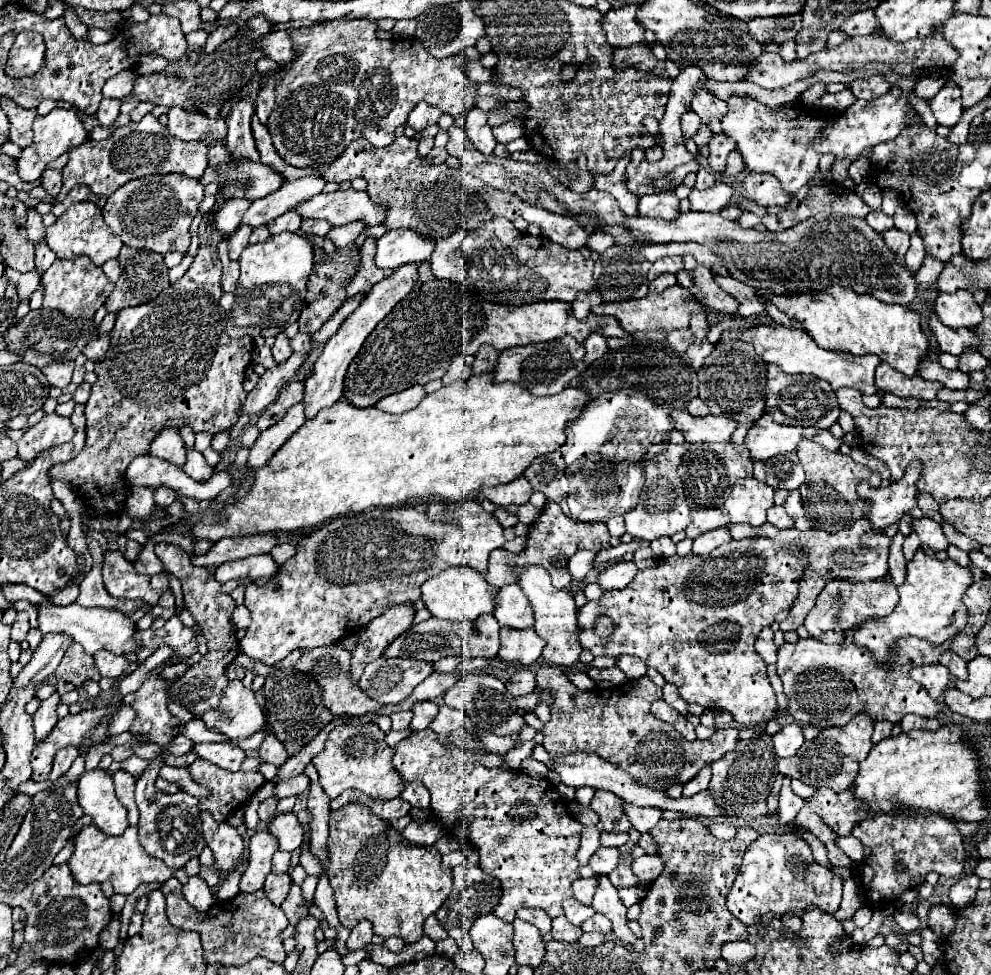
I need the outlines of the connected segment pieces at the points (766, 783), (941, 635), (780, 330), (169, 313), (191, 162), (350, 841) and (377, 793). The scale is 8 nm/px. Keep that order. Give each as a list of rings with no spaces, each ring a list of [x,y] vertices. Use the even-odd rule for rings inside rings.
[[[762,734],[754,740],[740,740],[736,750],[724,754],[724,758],[712,764],[712,780],[708,792],[716,800],[716,806],[734,812],[734,820],[752,822],[762,816],[768,818],[766,796],[772,792],[772,784],[778,772],[776,764],[778,756],[772,750],[772,738],[768,734]]]
[[[918,548],[914,558],[906,564],[906,580],[902,586],[898,586],[900,600],[894,612],[882,618],[878,616],[864,620],[862,624],[854,626],[854,634],[852,630],[846,630],[846,640],[852,640],[858,646],[868,648],[872,658],[880,664],[890,662],[888,658],[890,650],[900,638],[916,636],[930,640],[934,644],[942,644],[944,640],[952,638],[958,630],[964,628],[968,614],[962,602],[962,594],[970,586],[970,582],[972,582],[972,572],[968,568],[960,568],[950,558],[946,562],[940,562],[938,558]]]
[[[774,324],[774,326],[764,326],[764,334],[760,334],[760,328],[748,328],[744,332],[740,332],[738,336],[730,330],[722,332],[720,342],[726,342],[730,338],[748,342],[754,346],[756,354],[764,358],[766,364],[776,364],[780,366],[782,372],[786,374],[810,374],[816,378],[824,378],[830,382],[832,390],[838,390],[842,386],[846,388],[856,388],[862,394],[876,394],[876,384],[874,384],[874,370],[880,364],[878,358],[872,356],[852,356],[848,352],[834,352],[834,350],[824,350],[820,348],[814,338],[810,334],[806,334],[804,330],[796,330],[796,328],[786,328],[782,324]]]
[[[200,224],[198,236],[198,254],[176,284],[170,284],[152,302],[118,312],[118,320],[110,334],[110,348],[106,356],[96,362],[94,370],[98,374],[98,382],[92,386],[86,406],[86,446],[70,462],[54,464],[50,468],[52,478],[70,482],[78,486],[86,498],[96,500],[92,506],[96,508],[98,516],[124,508],[128,494],[128,488],[122,484],[124,472],[136,456],[148,454],[148,442],[156,436],[156,430],[162,430],[164,426],[178,428],[180,424],[188,424],[194,432],[216,434],[228,430],[232,424],[236,424],[236,410],[246,398],[242,380],[248,364],[252,362],[254,342],[250,336],[230,338],[226,334],[224,310],[220,310],[218,304],[222,296],[218,244],[222,238],[216,238],[216,234],[212,234],[212,230],[208,230],[204,224]]]
[[[146,114],[140,122],[130,122],[128,126],[116,128],[106,140],[88,140],[80,146],[72,146],[68,150],[68,164],[62,170],[64,186],[60,194],[64,198],[68,190],[84,184],[94,194],[108,198],[116,188],[136,178],[170,172],[178,172],[188,178],[200,178],[206,166],[206,150],[200,146],[200,142],[184,142],[170,136],[166,126],[162,126],[152,114]]]
[[[360,804],[330,812],[328,852],[328,878],[344,928],[352,928],[366,918],[374,924],[374,934],[382,938],[400,936],[406,944],[418,942],[424,934],[424,920],[440,908],[452,890],[452,870],[442,866],[442,854],[436,846],[410,844]]]
[[[368,722],[360,730],[352,730],[348,726],[336,726],[324,744],[324,750],[314,756],[312,764],[318,770],[320,784],[330,800],[338,798],[344,790],[360,790],[368,794],[372,800],[392,800],[402,790],[404,782],[392,770],[392,748],[384,742],[384,732]]]

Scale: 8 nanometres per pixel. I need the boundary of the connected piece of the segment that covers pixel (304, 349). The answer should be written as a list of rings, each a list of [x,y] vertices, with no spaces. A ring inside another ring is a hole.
[[[298,332],[298,334],[290,340],[290,346],[292,346],[294,354],[308,354],[308,352],[310,352],[310,344],[312,344],[310,334],[302,334],[302,332]]]

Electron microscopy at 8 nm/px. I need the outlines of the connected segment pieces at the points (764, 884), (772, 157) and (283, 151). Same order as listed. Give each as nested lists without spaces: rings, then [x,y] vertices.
[[[762,834],[748,850],[740,866],[740,874],[728,894],[728,910],[744,924],[754,924],[756,916],[792,914],[802,916],[808,906],[834,914],[842,900],[842,878],[820,866],[812,858],[810,846],[796,834]]]
[[[732,94],[726,104],[728,114],[722,118],[722,130],[724,136],[736,142],[736,150],[742,154],[746,168],[750,172],[776,176],[788,194],[796,194],[814,178],[824,154],[854,160],[866,148],[894,140],[906,124],[906,114],[914,112],[906,96],[894,98],[892,94],[884,94],[876,100],[856,100],[838,114],[814,114],[798,102],[774,110],[746,94]]]
[[[332,20],[288,30],[296,52],[294,58],[288,64],[278,66],[278,70],[260,76],[260,88],[264,88],[280,74],[280,82],[276,82],[274,90],[276,104],[270,114],[268,130],[274,144],[274,126],[280,126],[280,156],[286,164],[306,168],[330,162],[336,154],[340,154],[340,150],[344,150],[344,146],[348,146],[348,142],[356,138],[366,138],[372,146],[384,148],[394,140],[394,130],[406,122],[410,110],[418,102],[428,102],[452,118],[458,118],[472,108],[476,82],[470,82],[462,72],[462,64],[468,62],[468,58],[456,54],[438,60],[432,58],[414,38],[378,40],[374,32],[376,24],[370,20]]]

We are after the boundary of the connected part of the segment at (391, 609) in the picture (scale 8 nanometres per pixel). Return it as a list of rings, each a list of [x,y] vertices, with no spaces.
[[[414,604],[388,606],[378,618],[370,620],[360,632],[360,642],[352,650],[352,678],[360,678],[364,666],[382,656],[392,638],[408,630],[414,622]]]

